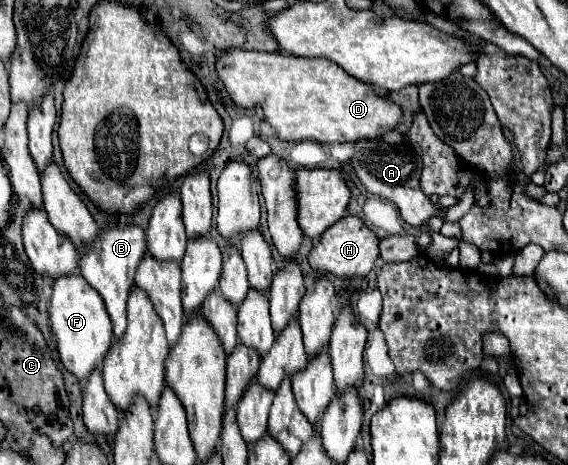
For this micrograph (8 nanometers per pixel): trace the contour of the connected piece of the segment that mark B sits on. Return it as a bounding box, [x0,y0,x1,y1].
[80,225,146,337]

